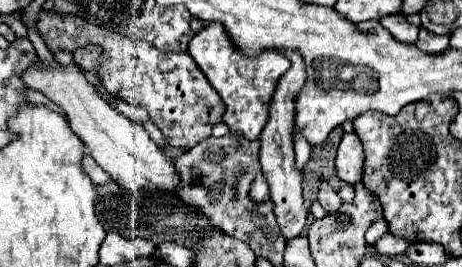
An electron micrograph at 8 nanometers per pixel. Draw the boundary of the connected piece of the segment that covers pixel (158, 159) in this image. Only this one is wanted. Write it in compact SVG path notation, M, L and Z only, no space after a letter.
M37 60L23 72L23 82L35 90L41 90L49 100L65 110L69 126L87 146L87 154L91 154L117 184L133 192L139 190L139 184L153 184L163 190L175 190L175 186L179 184L179 174L175 172L171 158L161 154L159 146L141 126L129 122L123 114L109 106L109 102L101 98L99 90L91 82L87 82L83 70L77 64L49 66Z

